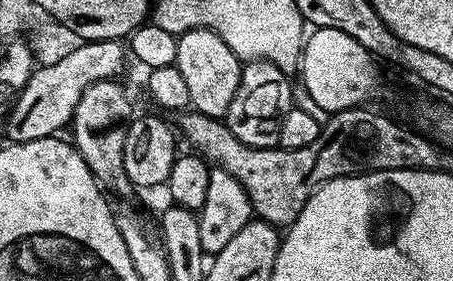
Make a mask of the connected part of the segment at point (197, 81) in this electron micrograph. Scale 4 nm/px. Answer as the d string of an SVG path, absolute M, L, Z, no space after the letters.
M188 30L176 39L178 52L176 64L178 72L186 80L186 88L190 92L191 109L202 112L211 118L223 119L230 108L230 100L234 100L234 92L238 92L242 60L213 30Z

